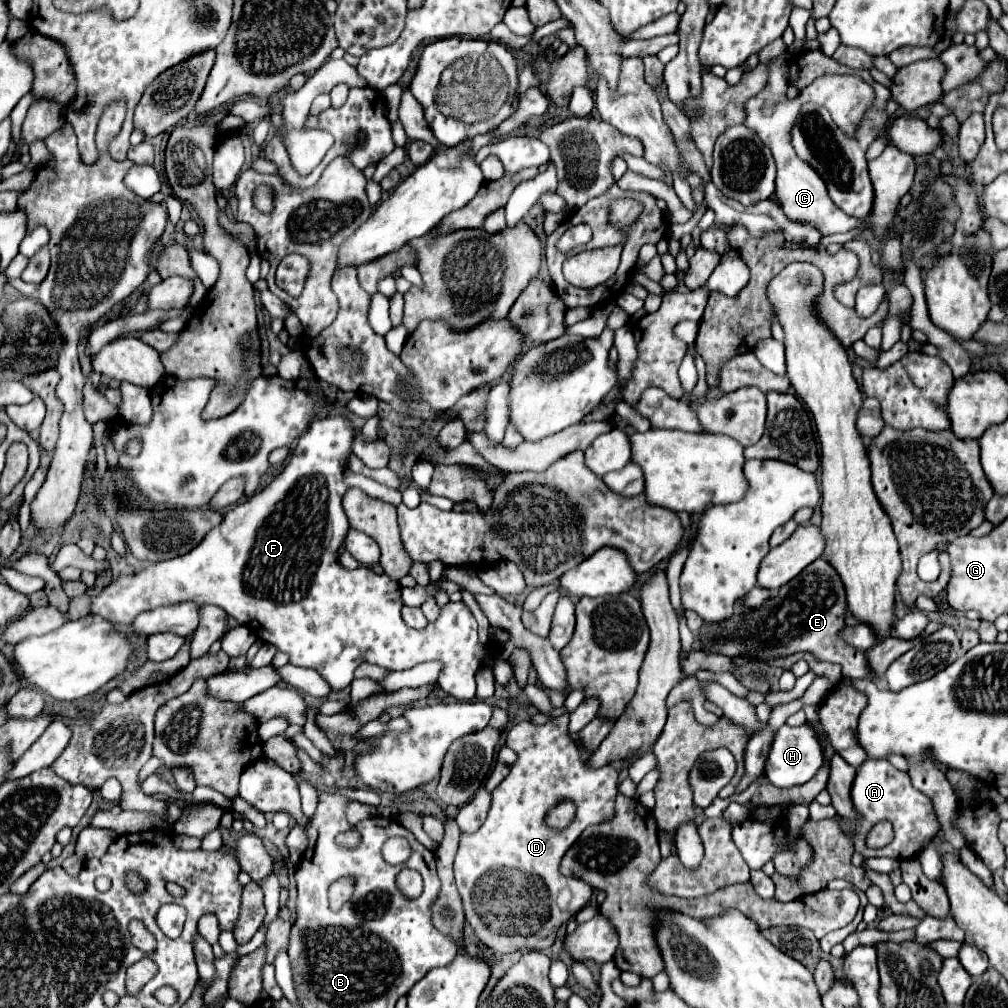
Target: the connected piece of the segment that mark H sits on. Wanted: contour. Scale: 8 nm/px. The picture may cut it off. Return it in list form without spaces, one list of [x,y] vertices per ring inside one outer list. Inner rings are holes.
[[[785,724],[775,734],[775,740],[765,764],[765,776],[779,788],[791,788],[791,786],[809,782],[821,766],[823,766],[823,746],[815,730],[809,724],[803,724],[797,728],[791,728]]]

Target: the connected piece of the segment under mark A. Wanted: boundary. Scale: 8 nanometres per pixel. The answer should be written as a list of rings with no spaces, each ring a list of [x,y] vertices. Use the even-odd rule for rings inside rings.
[[[867,758],[857,768],[857,774],[855,774],[855,780],[851,786],[851,802],[859,816],[855,820],[839,818],[841,832],[853,842],[855,852],[863,854],[865,858],[887,856],[887,858],[895,858],[895,860],[911,860],[921,854],[925,842],[929,842],[933,836],[939,834],[939,820],[937,820],[931,798],[921,794],[917,788],[913,788],[909,774],[897,770],[889,760]],[[881,820],[889,820],[893,824],[893,828],[895,828],[893,842],[883,850],[865,850],[867,832],[871,830],[873,824],[877,824]]]

